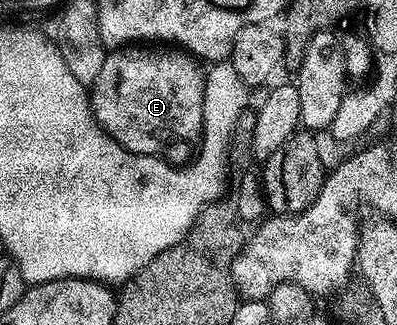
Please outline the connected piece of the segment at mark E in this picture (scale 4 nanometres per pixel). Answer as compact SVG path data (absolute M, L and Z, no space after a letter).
M123 46L107 55L100 74L96 74L96 82L89 89L90 110L98 119L98 125L116 142L120 142L127 153L136 156L148 156L161 153L161 148L170 148L177 140L197 141L202 134L202 119L204 118L204 94L206 93L206 74L203 65L185 50L174 46Z

